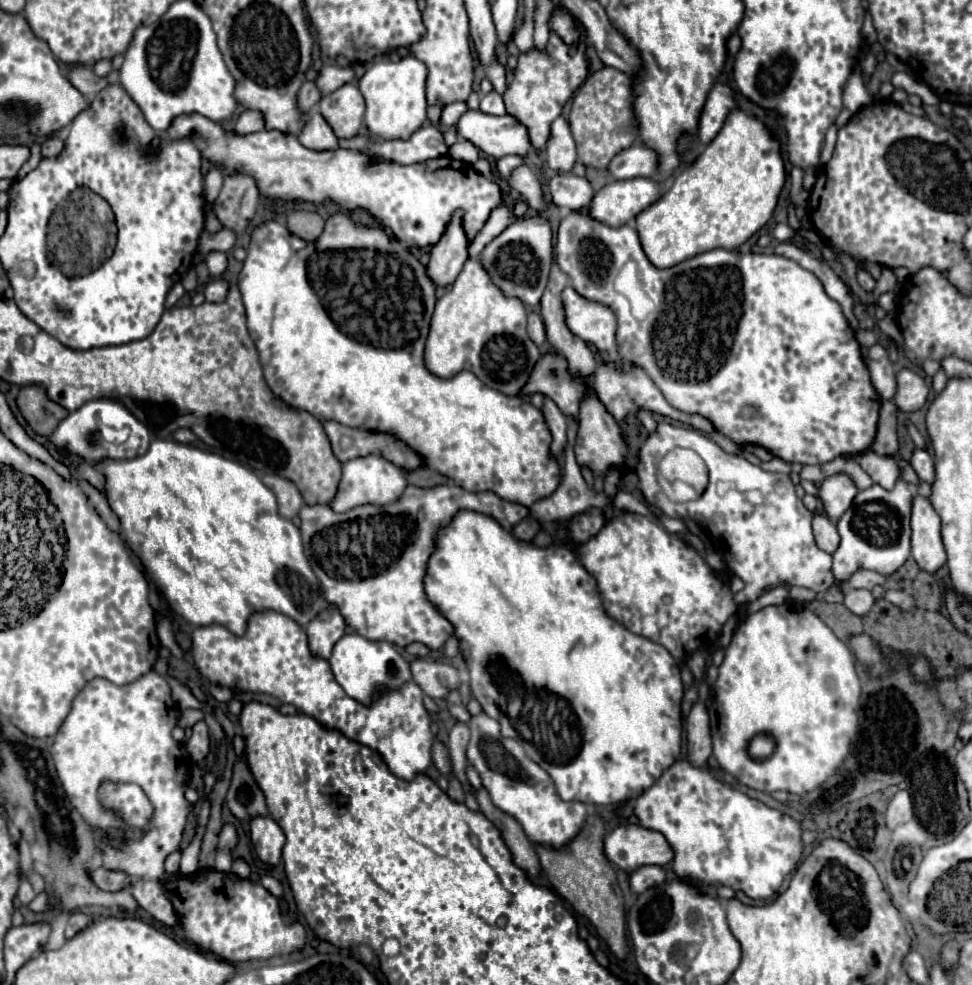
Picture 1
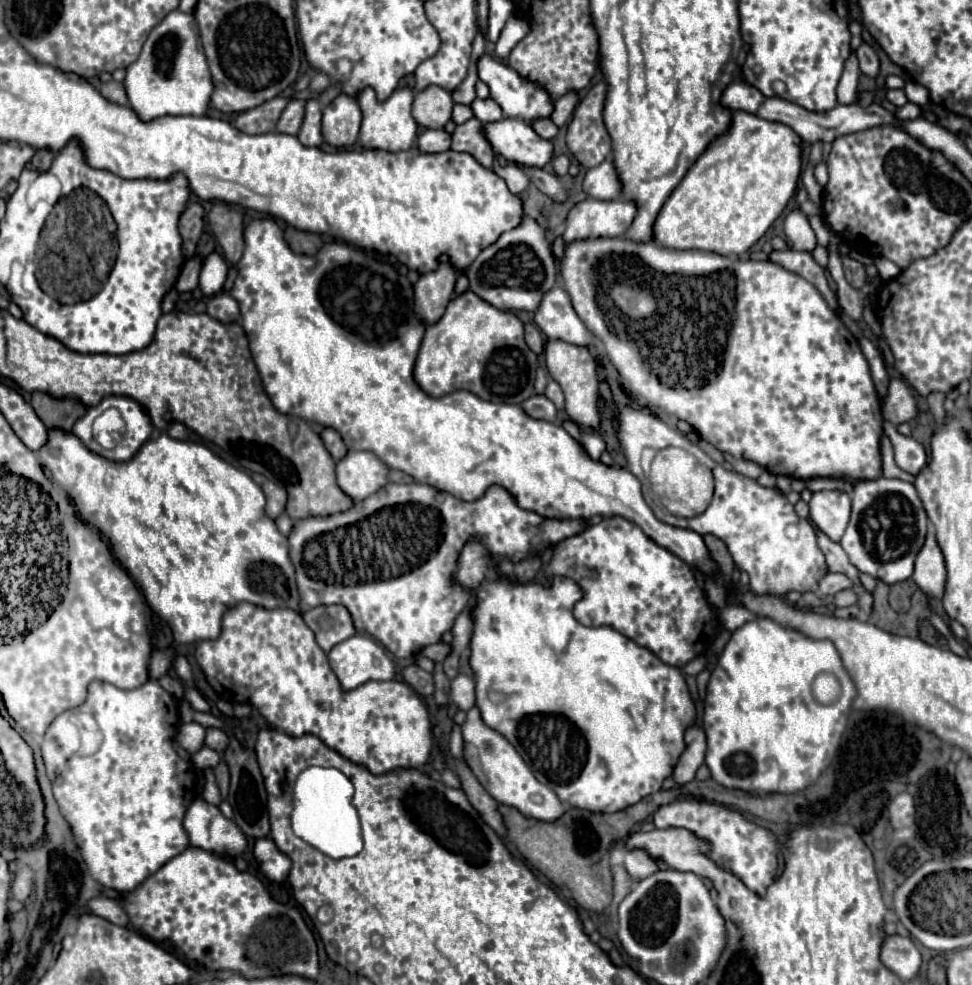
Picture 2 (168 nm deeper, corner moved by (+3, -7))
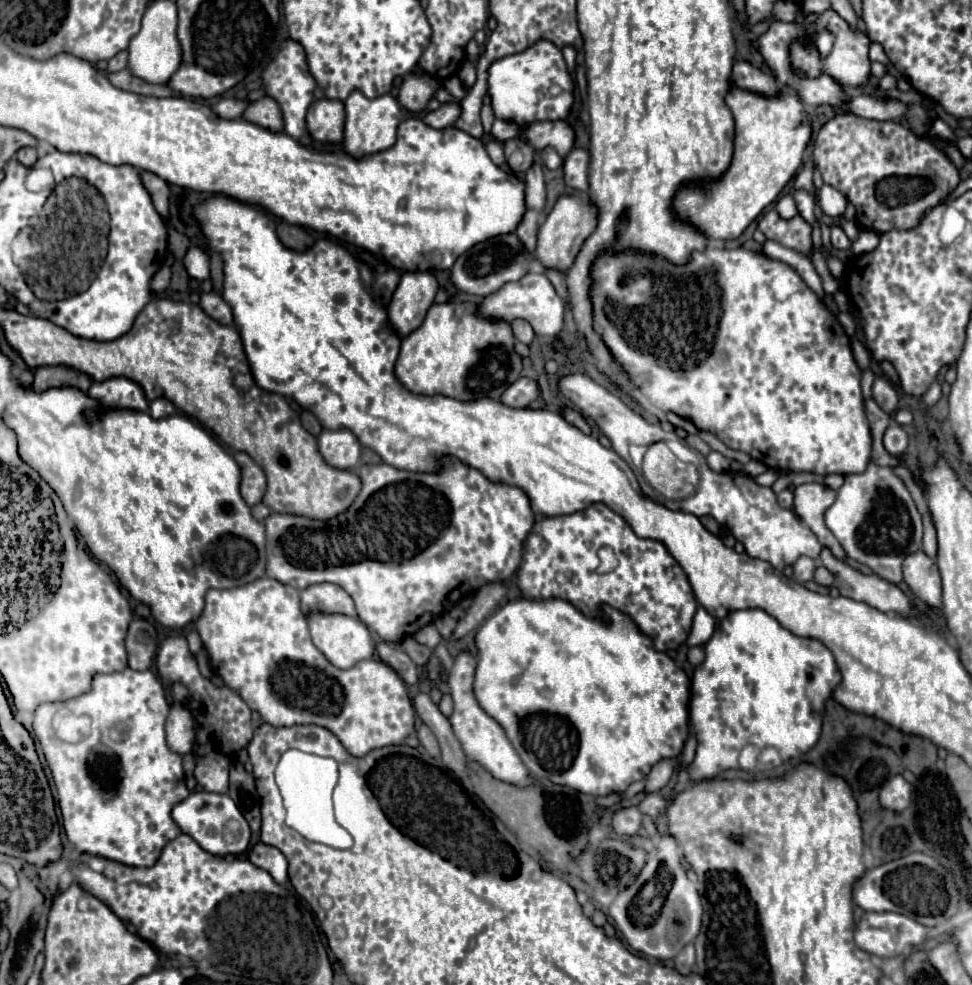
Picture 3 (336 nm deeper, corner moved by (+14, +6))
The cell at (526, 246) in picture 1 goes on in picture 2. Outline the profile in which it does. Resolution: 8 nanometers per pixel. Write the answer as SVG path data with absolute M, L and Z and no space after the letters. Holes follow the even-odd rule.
M525 217L519 227L505 231L497 243L483 249L471 267L467 267L465 275L469 279L469 289L489 305L505 311L535 311L543 293L555 287L557 265L545 237L545 229L535 219Z

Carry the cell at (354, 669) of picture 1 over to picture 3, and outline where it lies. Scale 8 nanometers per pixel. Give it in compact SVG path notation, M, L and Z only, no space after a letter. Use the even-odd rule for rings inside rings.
M310 614L308 626L312 634L314 646L336 666L336 668L352 668L360 660L368 660L374 656L374 640L368 628L352 616L338 616L338 614Z

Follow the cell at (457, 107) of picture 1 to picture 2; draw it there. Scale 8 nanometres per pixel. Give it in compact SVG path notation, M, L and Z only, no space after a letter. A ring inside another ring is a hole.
M455 105L455 107L453 107L453 121L455 121L457 125L465 123L465 121L471 119L471 117L473 117L473 111L471 111L469 105Z

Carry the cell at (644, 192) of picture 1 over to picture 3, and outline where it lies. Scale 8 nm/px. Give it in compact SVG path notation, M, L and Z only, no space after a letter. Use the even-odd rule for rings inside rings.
M560 196L538 230L538 246L536 246L538 260L546 268L568 270L574 264L584 240L596 230L596 224L598 224L598 208L590 200L584 200L580 196Z

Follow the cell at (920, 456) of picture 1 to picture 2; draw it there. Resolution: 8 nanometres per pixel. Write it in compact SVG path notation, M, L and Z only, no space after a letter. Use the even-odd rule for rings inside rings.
M887 421L885 423L885 435L891 439L893 443L893 449L895 449L895 463L911 473L911 475L917 475L925 463L927 463L927 455L925 455L925 449L919 441L915 441L913 437L905 437L901 433L897 433L897 429Z

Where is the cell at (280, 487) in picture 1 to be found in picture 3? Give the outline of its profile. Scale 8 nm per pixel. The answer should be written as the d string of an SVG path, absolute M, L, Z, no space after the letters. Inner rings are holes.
M236 452L234 460L242 468L242 498L246 504L256 506L262 502L264 492L266 492L266 474L264 470L244 452Z

